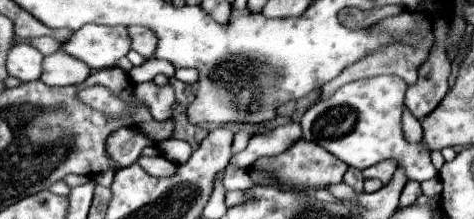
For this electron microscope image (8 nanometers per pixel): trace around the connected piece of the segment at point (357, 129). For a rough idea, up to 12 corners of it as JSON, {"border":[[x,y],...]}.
{"border":[[406,81],[346,83],[302,115],[302,137],[356,169],[434,171],[404,139]]}

